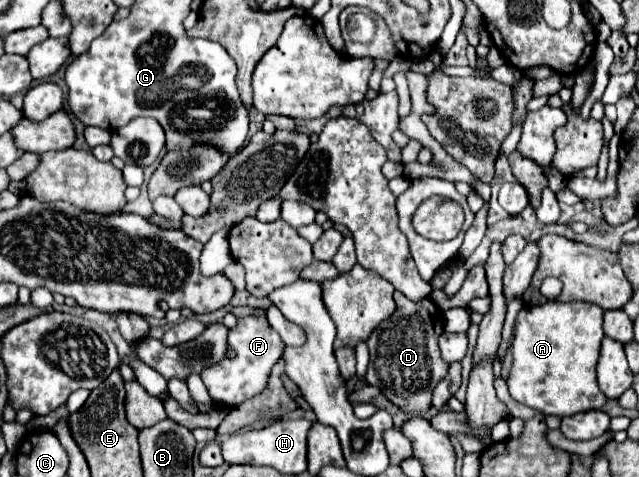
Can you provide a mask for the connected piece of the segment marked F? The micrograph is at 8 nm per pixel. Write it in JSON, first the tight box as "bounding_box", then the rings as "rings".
{"bounding_box":[202,316,284,404],"rings":[[[246,316],[240,318],[234,328],[230,328],[228,344],[236,350],[236,358],[224,358],[216,368],[204,370],[202,380],[216,404],[242,404],[266,388],[268,374],[282,356],[284,342],[264,316]]]}

